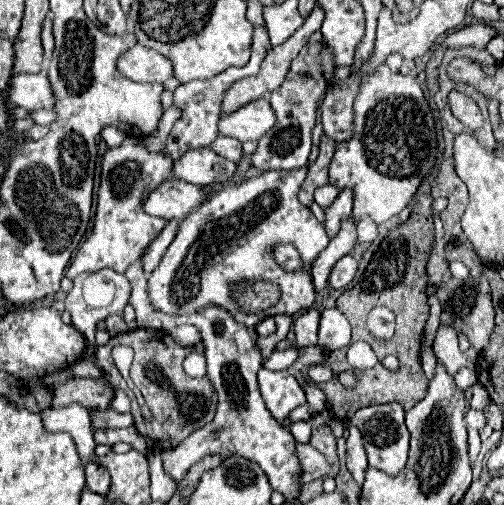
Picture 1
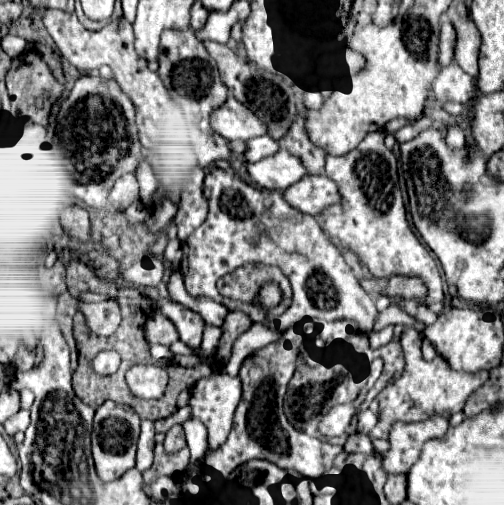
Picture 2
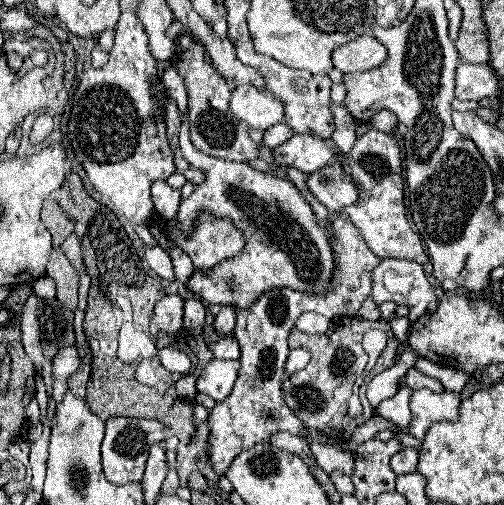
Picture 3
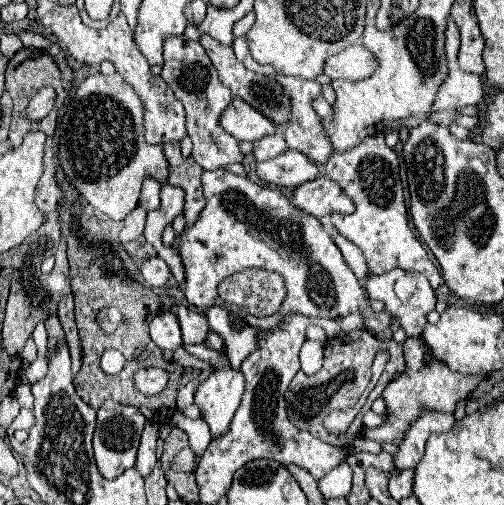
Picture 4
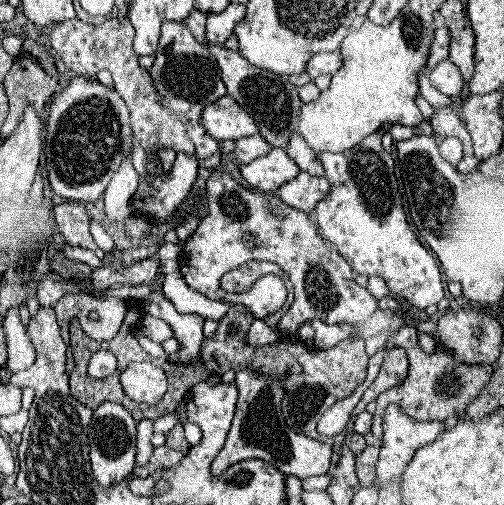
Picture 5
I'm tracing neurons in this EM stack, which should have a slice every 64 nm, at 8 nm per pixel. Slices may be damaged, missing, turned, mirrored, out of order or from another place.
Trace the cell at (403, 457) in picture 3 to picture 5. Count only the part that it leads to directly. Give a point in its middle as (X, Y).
(390, 499)

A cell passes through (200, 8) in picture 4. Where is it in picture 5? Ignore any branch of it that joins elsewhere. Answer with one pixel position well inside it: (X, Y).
(197, 21)

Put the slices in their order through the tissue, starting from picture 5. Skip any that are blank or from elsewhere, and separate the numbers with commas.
5, 2, 4, 1, 3

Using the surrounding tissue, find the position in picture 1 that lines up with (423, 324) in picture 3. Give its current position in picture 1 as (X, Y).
(74, 336)

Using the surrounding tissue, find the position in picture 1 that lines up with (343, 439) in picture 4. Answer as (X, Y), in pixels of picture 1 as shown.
(160, 439)

